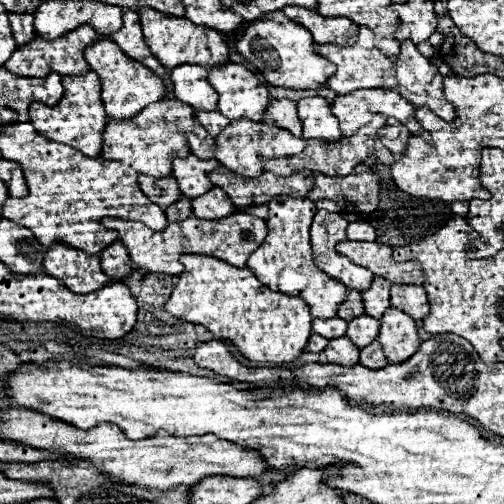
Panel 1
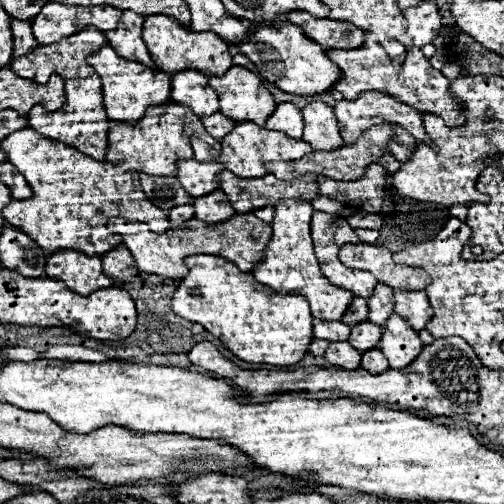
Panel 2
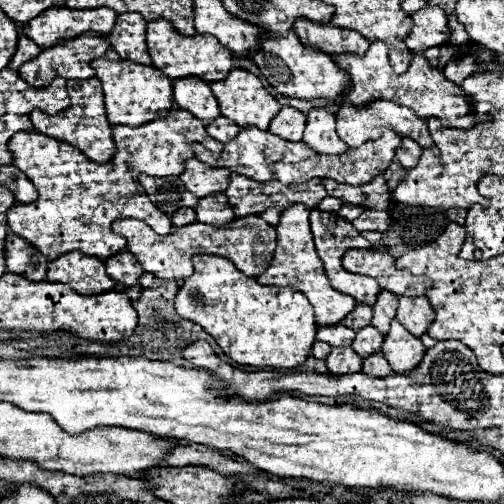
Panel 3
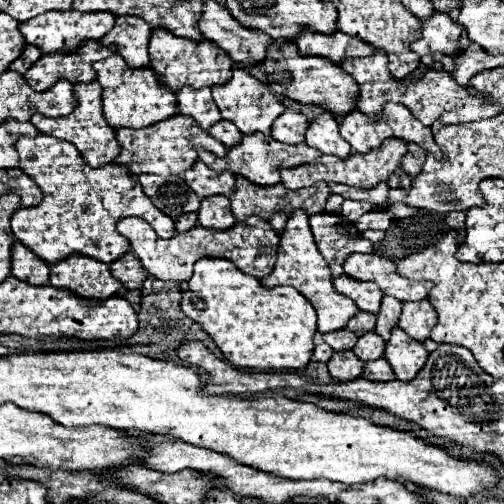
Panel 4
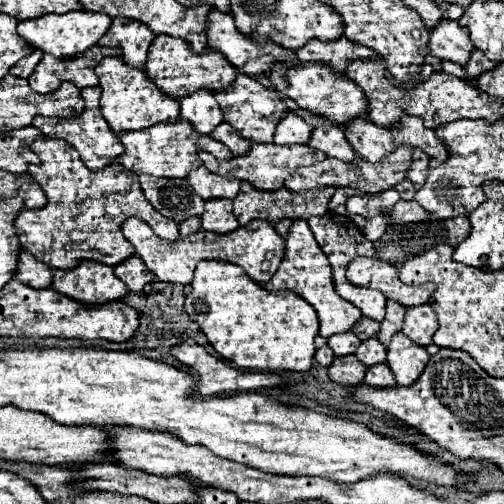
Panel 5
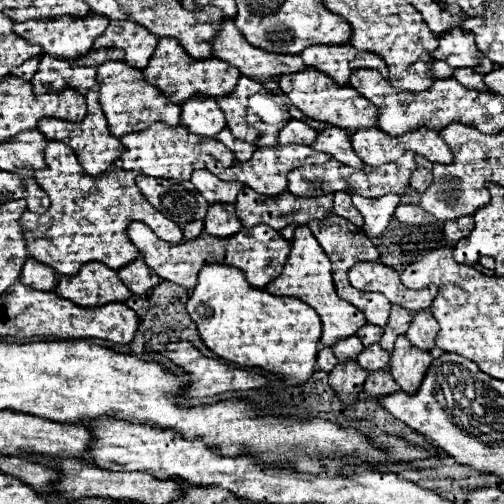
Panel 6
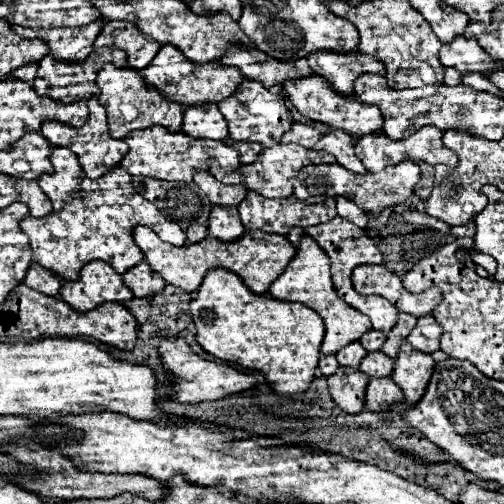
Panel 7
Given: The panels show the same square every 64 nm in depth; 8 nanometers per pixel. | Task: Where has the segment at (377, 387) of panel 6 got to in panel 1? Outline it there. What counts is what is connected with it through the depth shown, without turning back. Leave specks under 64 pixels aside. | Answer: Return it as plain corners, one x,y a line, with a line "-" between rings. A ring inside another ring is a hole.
372,342
364,346
364,350
360,350
360,364
366,368
384,368
388,364
378,342

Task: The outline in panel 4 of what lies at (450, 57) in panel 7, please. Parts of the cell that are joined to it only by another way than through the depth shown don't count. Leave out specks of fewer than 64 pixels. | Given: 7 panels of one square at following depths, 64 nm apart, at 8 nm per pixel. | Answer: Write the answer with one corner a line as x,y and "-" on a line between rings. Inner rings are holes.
434,12
428,16
428,20
420,22
420,38
410,44
410,50
418,56
424,54
458,54
458,38
464,32
464,28
444,12

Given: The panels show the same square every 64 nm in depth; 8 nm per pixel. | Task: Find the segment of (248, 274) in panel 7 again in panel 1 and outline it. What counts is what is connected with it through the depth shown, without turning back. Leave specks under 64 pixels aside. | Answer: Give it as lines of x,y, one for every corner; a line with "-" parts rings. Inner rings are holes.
234,212
224,220
200,220
190,216
182,222
168,224
160,232
152,232
144,222
128,222
120,218
104,218
102,224
118,232
122,244
128,248
130,258
148,272
164,272
164,274
180,274
184,266
180,264
180,254
208,254
220,258
232,266
246,266
248,256
264,242
266,238
266,222
246,212

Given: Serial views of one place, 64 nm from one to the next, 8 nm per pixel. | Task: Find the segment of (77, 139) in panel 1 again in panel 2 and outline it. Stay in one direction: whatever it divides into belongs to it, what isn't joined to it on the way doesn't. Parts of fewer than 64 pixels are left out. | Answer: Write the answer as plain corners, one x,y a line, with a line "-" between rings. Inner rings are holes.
92,74
88,78
72,78
64,80
66,84
66,102
60,110
56,112
46,112
44,106
34,106
28,112
28,124
42,136
64,142
68,146
74,146
82,154
94,158
94,160
104,160
106,154
106,144
108,144
108,128
112,122
108,120
102,104
102,90
100,90
100,76

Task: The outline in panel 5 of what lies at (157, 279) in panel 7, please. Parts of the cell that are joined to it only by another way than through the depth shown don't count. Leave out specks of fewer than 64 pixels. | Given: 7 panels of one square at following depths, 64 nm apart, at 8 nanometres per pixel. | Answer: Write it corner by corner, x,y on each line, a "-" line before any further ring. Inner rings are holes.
130,256
130,258
122,260
120,264
114,266
114,272
128,286
130,292
142,292
146,284
156,280
156,276
152,272
148,272
148,268
144,266
144,262
138,256

